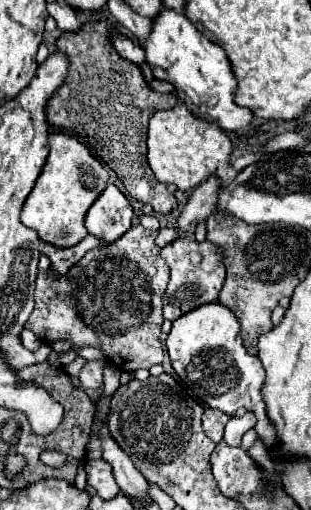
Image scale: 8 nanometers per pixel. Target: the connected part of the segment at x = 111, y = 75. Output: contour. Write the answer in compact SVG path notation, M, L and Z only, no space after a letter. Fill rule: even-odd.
M96 21L96 23L84 23L78 31L68 31L62 33L56 39L56 49L60 53L64 53L70 61L68 65L68 75L62 83L62 87L56 89L56 93L48 99L46 103L46 121L50 127L60 129L62 133L72 133L76 137L80 137L84 143L88 143L96 157L108 165L110 169L116 171L118 179L124 183L128 195L140 203L148 203L152 205L154 213L158 215L166 215L172 209L176 209L176 197L174 193L170 195L168 187L158 183L146 163L146 129L148 129L148 121L150 117L162 109L162 107L172 107L172 95L164 95L164 93L154 93L136 63L122 59L118 55L118 51L114 49L110 35L112 35L112 25L110 21Z

